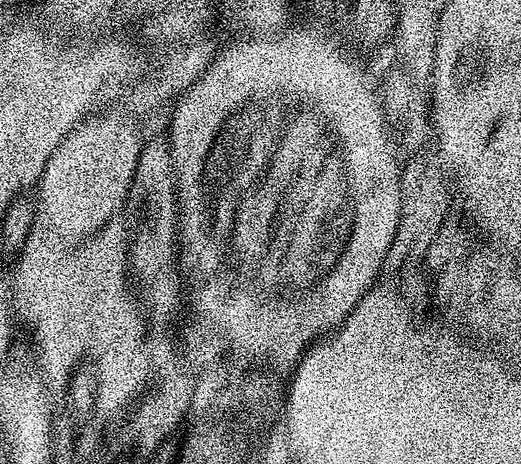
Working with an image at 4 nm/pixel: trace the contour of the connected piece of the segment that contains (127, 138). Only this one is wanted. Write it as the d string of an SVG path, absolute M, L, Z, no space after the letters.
M113 111L89 116L59 143L58 149L47 161L38 184L38 205L43 220L45 217L59 242L66 245L87 242L90 236L103 230L105 224L111 222L117 216L115 214L119 210L121 212L127 204L130 181L133 180L142 146L142 138L127 119L125 114Z

